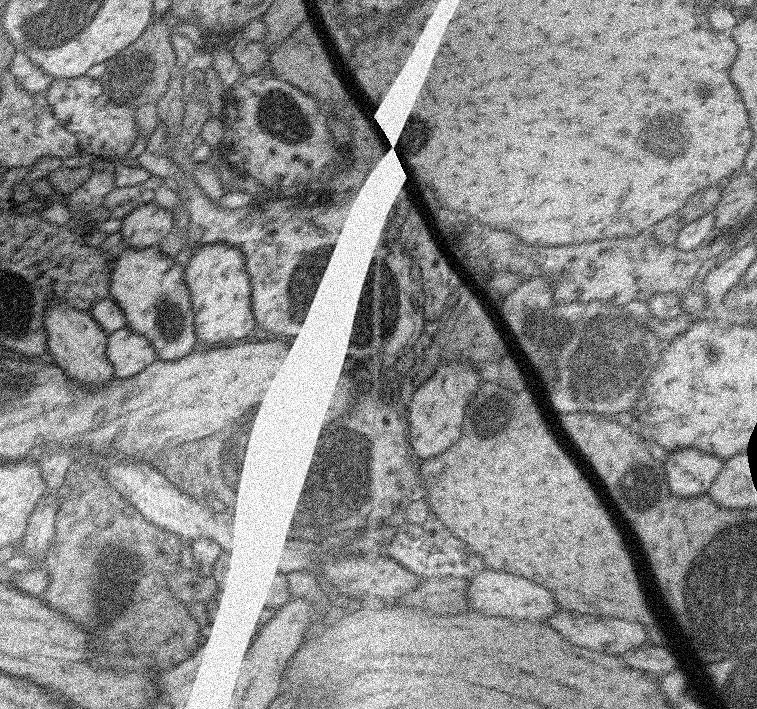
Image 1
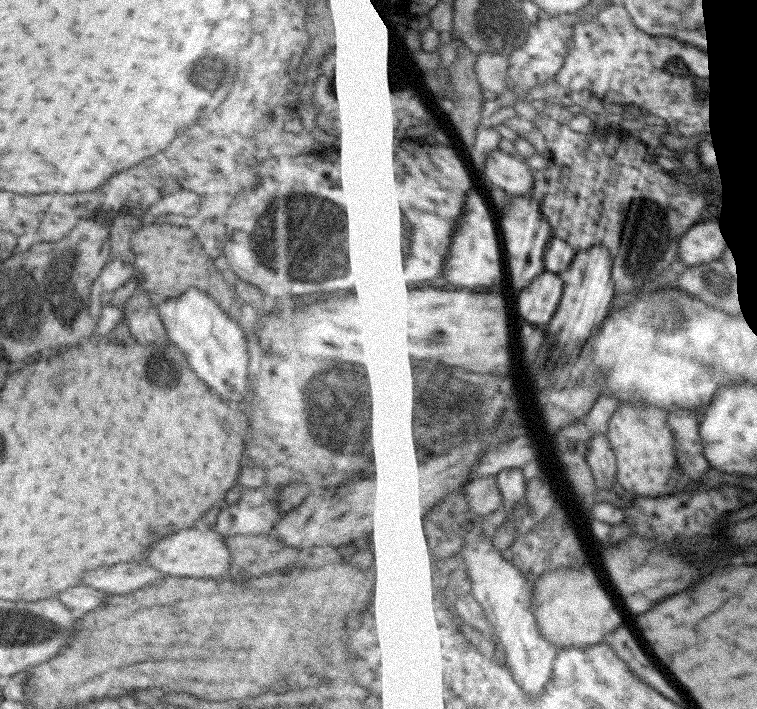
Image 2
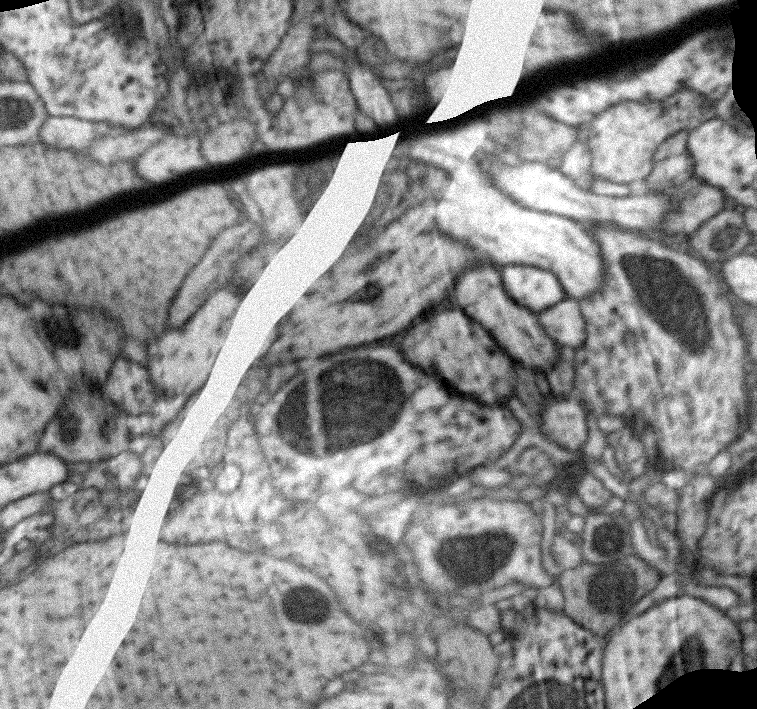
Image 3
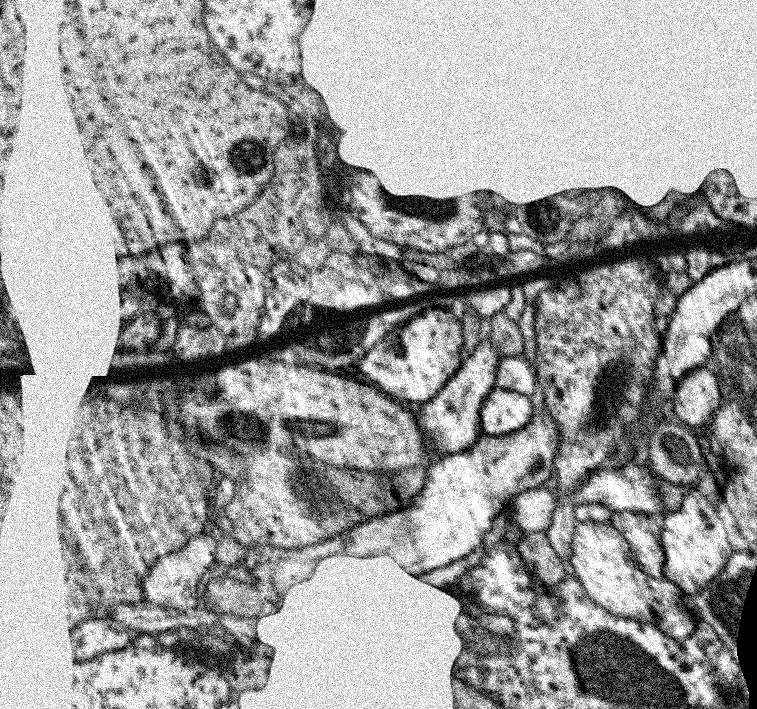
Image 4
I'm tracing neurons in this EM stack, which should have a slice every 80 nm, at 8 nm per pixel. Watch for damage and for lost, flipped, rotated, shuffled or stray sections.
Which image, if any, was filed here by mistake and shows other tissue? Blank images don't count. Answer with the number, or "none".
none

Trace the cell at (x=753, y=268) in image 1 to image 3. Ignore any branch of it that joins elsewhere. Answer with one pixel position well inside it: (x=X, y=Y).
(x=24, y=477)

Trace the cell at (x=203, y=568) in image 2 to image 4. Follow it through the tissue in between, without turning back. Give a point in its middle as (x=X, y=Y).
(x=174, y=583)

